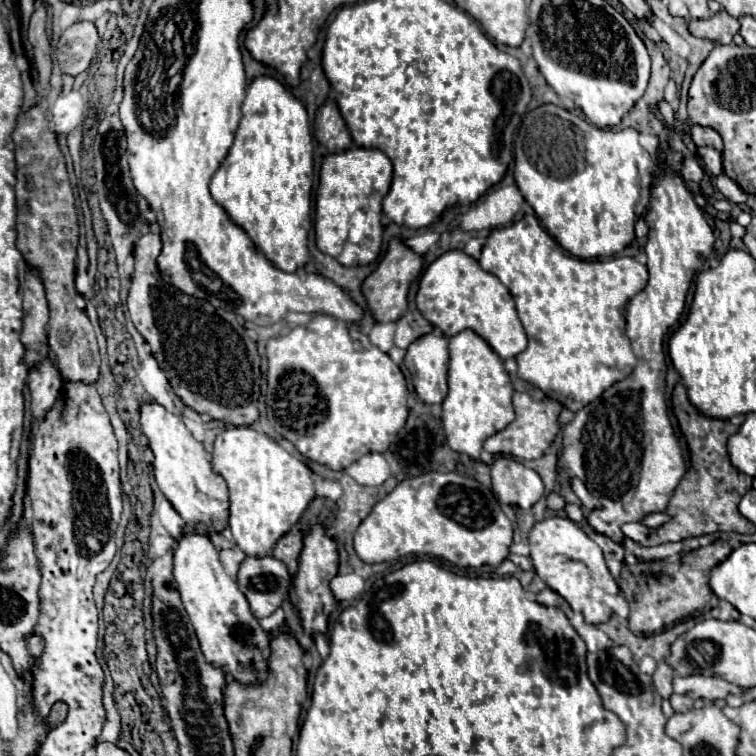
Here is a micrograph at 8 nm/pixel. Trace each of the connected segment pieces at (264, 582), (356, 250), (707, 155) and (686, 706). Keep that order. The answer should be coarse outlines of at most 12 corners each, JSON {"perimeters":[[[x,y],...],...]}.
{"perimeters":[[[245,558],[239,590],[257,618],[273,614],[289,590],[287,566]],[[349,148],[323,160],[317,248],[343,266],[381,252],[391,160]],[[703,146],[697,148],[707,172],[723,172],[721,154]],[[671,696],[671,706],[675,712],[687,712],[693,708],[693,698]]]}

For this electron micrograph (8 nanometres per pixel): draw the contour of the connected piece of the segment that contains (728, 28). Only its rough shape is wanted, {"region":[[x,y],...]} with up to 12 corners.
{"region":[[719,10],[691,20],[689,32],[717,44],[731,44],[739,20]]}

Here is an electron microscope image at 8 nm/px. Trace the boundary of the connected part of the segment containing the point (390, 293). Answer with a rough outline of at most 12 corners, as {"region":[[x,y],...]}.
{"region":[[403,238],[389,242],[385,258],[363,282],[377,322],[407,312],[411,282],[423,256]]}

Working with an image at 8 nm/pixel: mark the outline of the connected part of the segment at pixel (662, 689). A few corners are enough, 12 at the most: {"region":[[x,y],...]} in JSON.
{"region":[[665,660],[653,674],[655,688],[663,698],[673,694],[673,674]]}

